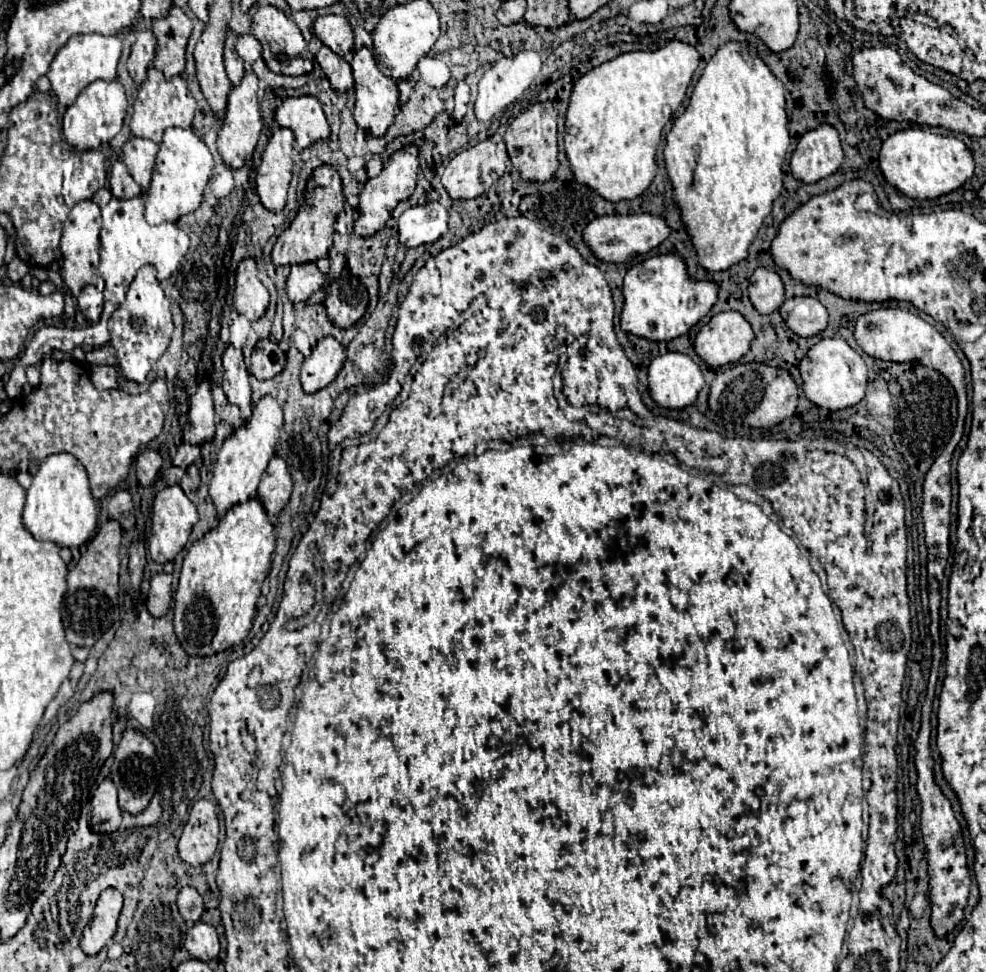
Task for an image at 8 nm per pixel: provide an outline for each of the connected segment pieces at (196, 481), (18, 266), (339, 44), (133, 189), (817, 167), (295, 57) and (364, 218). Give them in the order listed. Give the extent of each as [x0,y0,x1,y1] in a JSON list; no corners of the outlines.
[[181,464,200,495],[6,256,29,283],[312,15,354,55],[110,159,142,199],[790,123,844,183],[252,5,314,77],[354,147,418,237]]

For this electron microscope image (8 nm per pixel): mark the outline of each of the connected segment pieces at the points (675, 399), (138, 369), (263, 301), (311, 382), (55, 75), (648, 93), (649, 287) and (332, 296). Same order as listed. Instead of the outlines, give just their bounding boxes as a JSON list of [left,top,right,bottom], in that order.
[[648,353,702,407],[108,265,174,383],[234,259,268,321],[302,337,346,393],[48,33,122,107],[564,41,698,203],[620,253,720,341],[324,273,368,329]]

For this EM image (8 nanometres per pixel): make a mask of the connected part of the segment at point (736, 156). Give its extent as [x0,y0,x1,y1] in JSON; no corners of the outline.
[664,41,790,271]

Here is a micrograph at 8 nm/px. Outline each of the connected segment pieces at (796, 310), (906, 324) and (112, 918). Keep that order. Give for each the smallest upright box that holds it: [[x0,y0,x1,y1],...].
[[780,297,828,337],[854,307,966,391],[80,889,122,955]]

